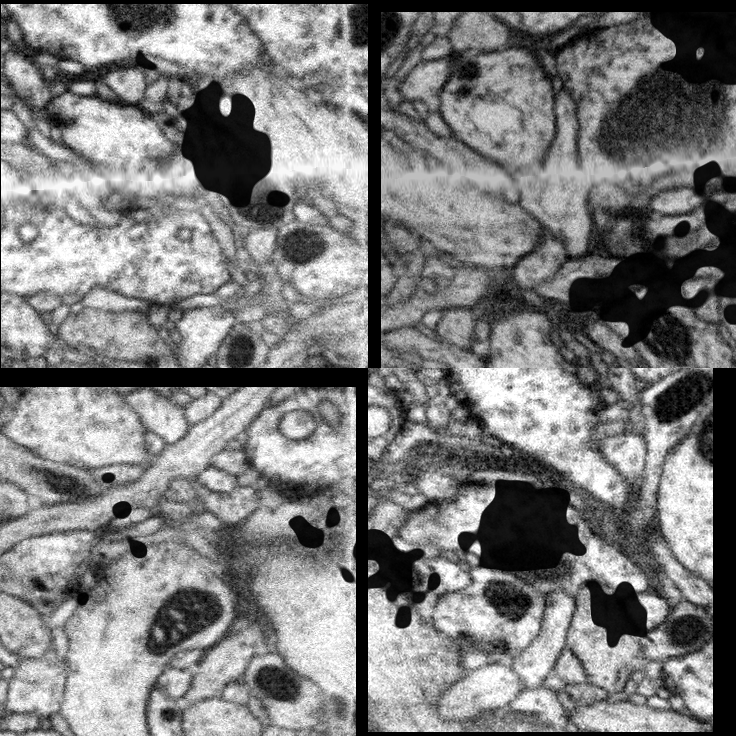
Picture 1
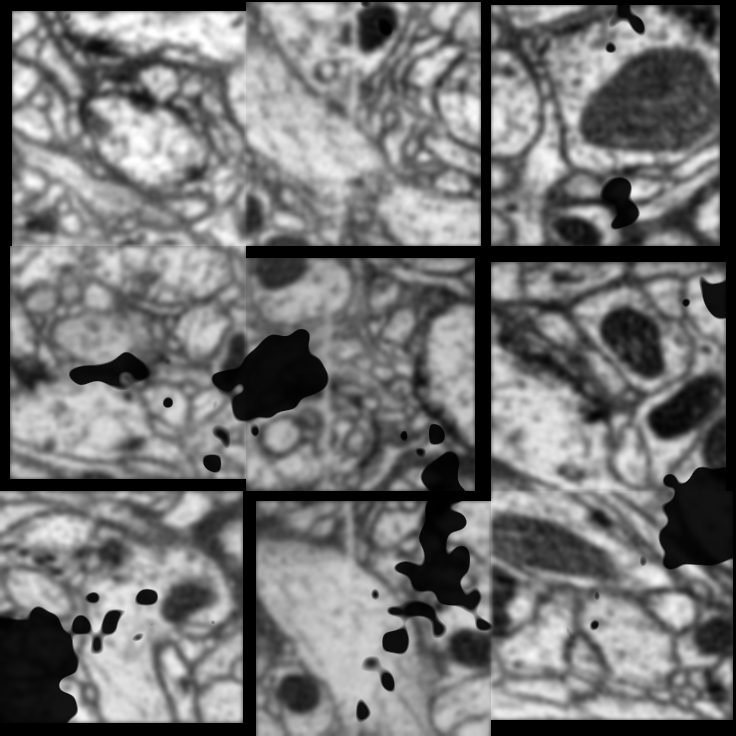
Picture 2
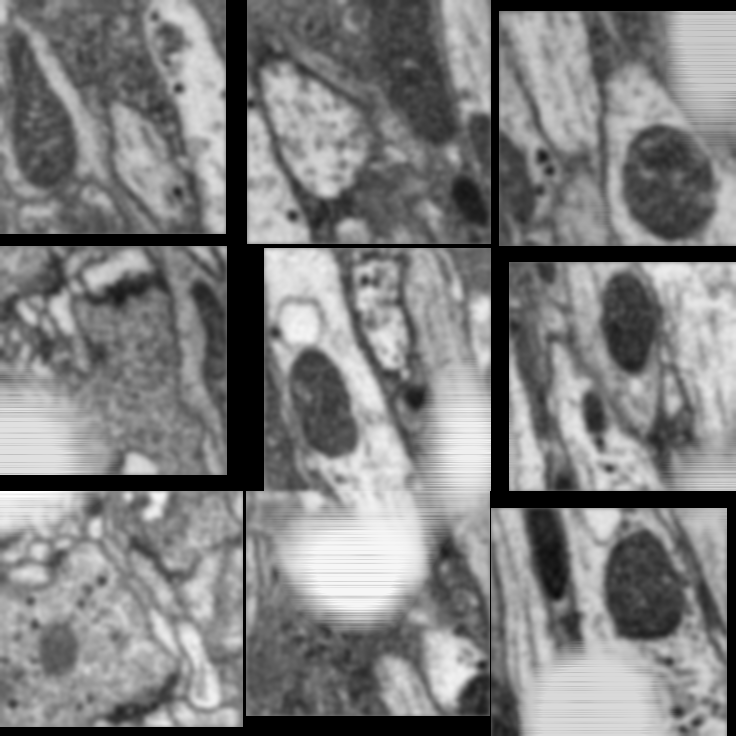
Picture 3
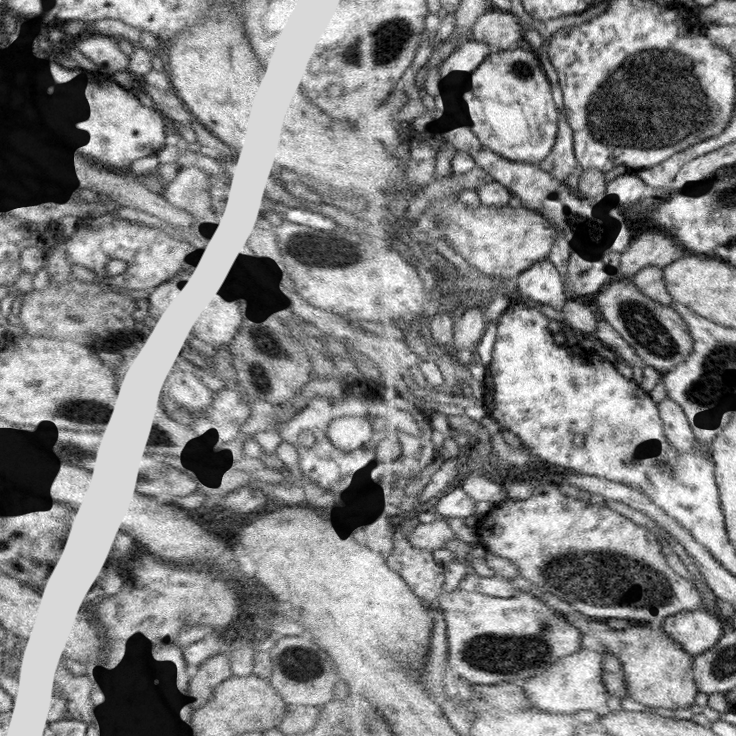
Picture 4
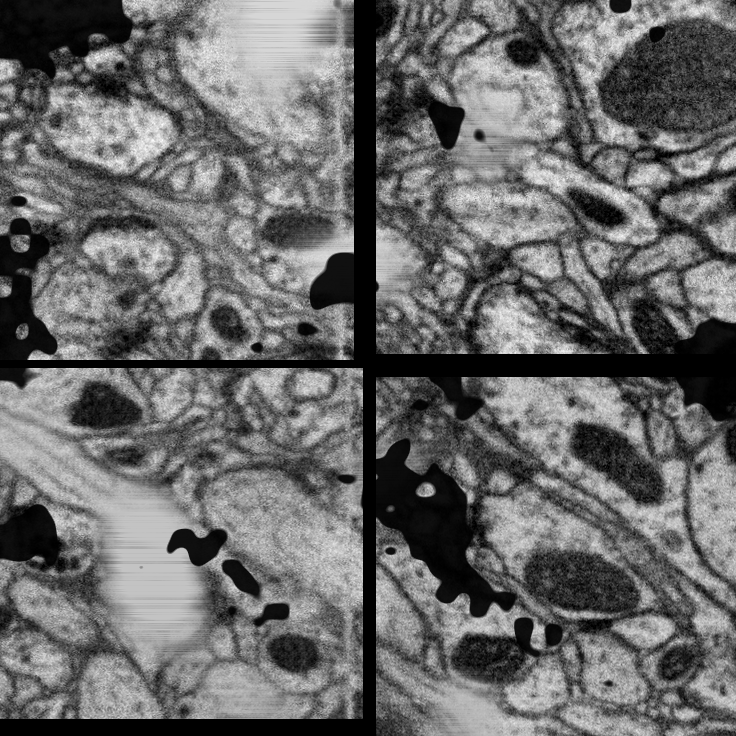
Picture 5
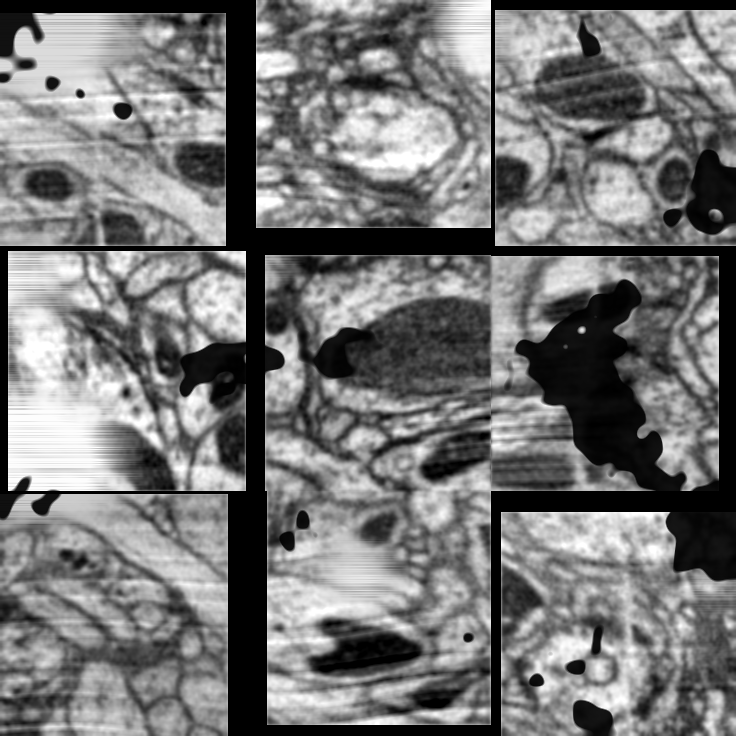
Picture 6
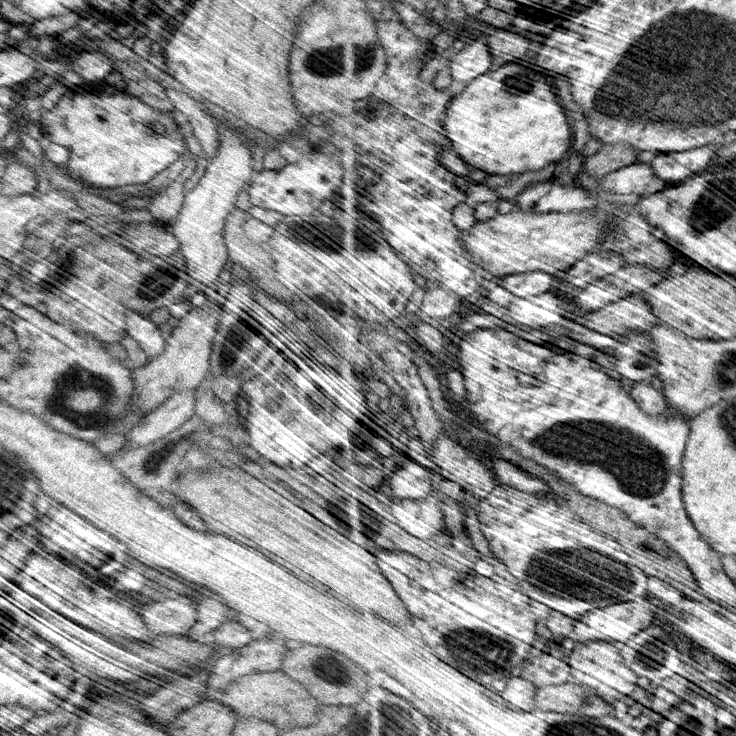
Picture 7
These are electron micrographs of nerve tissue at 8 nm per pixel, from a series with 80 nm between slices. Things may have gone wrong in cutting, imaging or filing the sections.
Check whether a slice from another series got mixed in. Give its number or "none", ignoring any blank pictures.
3

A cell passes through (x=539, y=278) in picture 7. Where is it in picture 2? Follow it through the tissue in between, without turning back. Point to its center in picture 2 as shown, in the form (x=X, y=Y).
(x=499, y=279)

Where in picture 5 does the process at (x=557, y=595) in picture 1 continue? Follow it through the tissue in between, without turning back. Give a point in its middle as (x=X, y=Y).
(x=547, y=688)

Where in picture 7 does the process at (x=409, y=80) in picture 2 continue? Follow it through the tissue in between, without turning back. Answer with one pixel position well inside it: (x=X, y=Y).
(x=473, y=61)

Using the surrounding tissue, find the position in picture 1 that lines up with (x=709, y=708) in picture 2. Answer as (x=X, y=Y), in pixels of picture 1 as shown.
(x=664, y=706)

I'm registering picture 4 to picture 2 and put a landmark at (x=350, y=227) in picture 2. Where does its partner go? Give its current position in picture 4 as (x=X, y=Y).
(x=393, y=235)

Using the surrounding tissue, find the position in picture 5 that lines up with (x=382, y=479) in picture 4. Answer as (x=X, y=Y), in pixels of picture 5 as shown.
(x=343, y=434)

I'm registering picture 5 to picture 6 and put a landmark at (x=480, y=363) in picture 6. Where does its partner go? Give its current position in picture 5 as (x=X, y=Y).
(x=734, y=94)

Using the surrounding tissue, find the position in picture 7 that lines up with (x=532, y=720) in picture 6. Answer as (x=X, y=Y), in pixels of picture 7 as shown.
(x=246, y=456)

